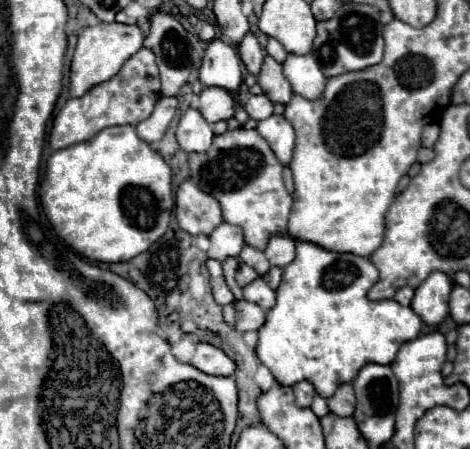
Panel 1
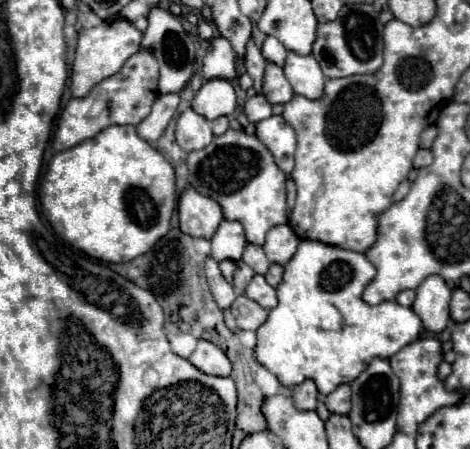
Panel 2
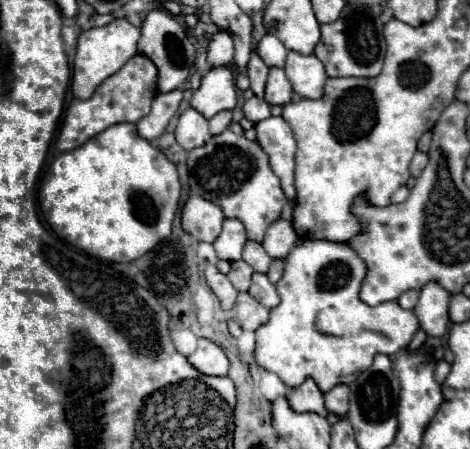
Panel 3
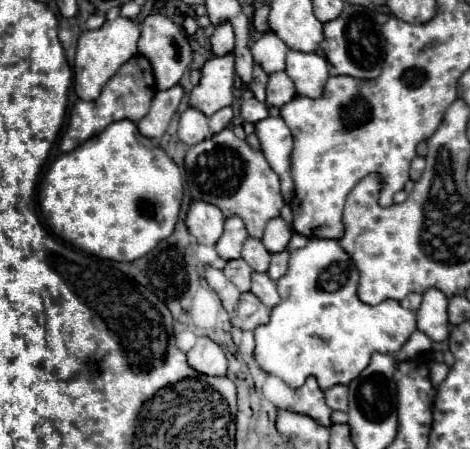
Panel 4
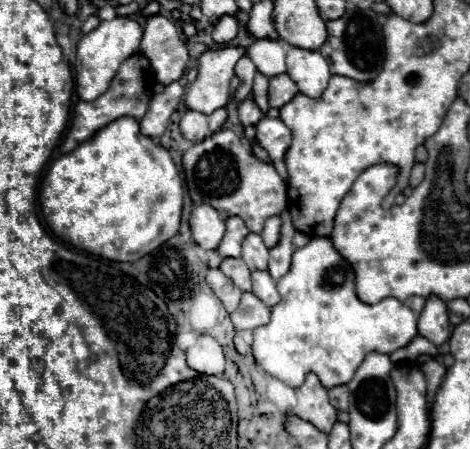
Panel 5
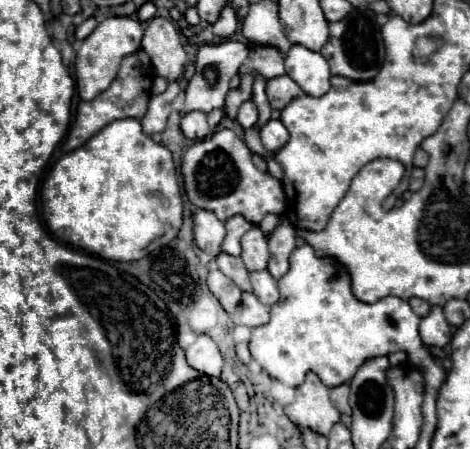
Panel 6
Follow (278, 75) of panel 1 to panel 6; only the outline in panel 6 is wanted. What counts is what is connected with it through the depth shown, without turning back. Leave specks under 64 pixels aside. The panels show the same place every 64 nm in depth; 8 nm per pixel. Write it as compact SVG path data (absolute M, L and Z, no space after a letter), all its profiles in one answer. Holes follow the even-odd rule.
M276 76L266 82L266 94L274 110L286 108L296 96L302 96L302 88L290 76Z

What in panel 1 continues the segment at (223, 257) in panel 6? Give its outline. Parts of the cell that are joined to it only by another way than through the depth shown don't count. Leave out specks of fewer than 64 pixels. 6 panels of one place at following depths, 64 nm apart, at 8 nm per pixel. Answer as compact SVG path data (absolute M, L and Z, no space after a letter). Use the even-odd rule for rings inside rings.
M242 262L242 264L238 266L238 272L236 272L236 282L238 282L238 286L242 286L242 288L244 288L244 286L246 286L246 284L250 284L254 278L258 278L256 270Z

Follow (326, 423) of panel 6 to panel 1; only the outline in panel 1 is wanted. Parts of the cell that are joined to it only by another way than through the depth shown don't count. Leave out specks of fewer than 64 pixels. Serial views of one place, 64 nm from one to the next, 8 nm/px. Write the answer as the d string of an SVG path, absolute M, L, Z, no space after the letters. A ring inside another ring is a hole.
M304 380L304 382L294 384L294 396L296 396L296 404L300 408L310 408L316 392L314 392L314 386L308 380Z

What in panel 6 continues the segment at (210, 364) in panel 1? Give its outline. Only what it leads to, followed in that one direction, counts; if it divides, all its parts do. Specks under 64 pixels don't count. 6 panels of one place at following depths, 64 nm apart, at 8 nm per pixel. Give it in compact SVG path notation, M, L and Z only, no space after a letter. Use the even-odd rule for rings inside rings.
M200 334L192 346L186 348L186 360L188 364L206 374L206 376L220 376L222 370L222 356L214 340L206 334Z

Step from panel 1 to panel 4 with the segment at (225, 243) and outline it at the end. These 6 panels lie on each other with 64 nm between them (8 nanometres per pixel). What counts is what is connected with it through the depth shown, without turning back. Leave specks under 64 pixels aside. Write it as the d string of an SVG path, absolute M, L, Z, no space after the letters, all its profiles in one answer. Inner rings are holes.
M232 216L232 218L226 218L224 234L216 242L214 248L216 248L218 256L224 260L240 258L240 250L242 250L242 244L246 238L248 238L248 232L244 228L244 222L238 216Z

